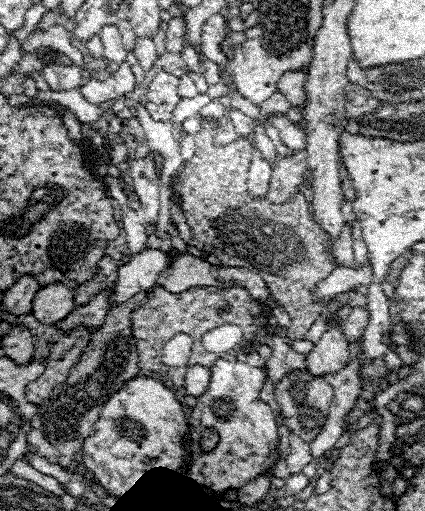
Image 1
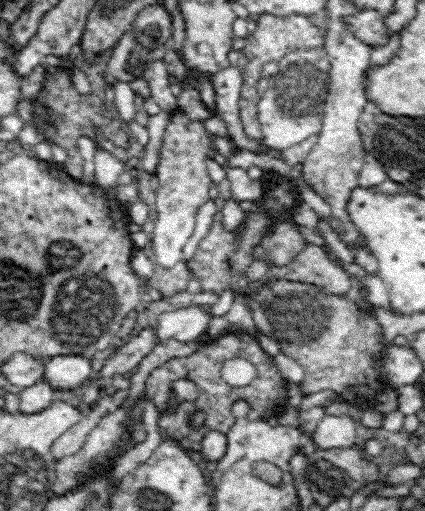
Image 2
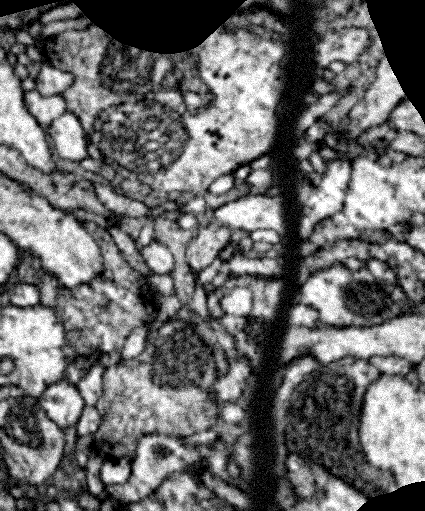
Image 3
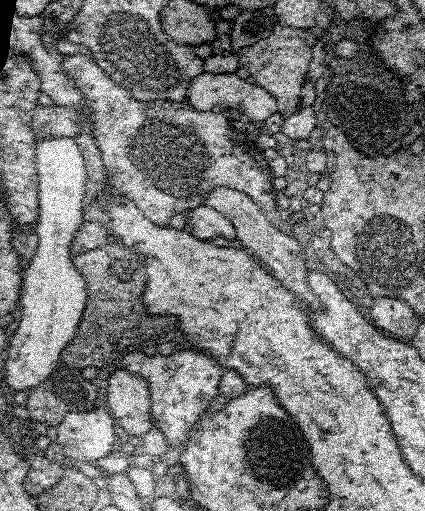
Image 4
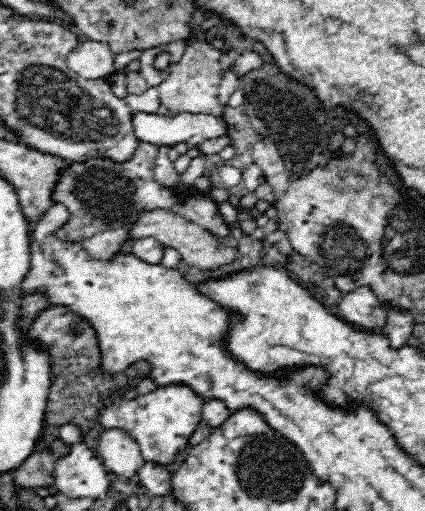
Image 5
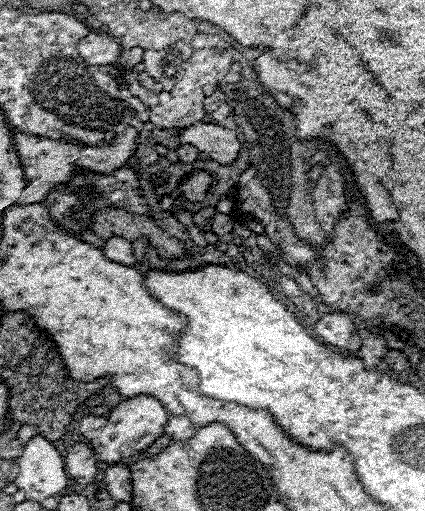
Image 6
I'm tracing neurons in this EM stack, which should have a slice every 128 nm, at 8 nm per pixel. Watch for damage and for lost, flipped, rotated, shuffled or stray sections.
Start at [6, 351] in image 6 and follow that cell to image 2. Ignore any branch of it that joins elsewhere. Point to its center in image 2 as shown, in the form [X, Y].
[340, 347]

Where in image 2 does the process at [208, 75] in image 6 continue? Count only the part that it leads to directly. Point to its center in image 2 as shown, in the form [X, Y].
[185, 188]

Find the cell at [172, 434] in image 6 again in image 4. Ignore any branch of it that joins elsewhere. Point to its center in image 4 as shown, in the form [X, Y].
[230, 386]

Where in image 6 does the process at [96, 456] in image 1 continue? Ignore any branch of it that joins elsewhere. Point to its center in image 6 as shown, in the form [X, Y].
[190, 502]

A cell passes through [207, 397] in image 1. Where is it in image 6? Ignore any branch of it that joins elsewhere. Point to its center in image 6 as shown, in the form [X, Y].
[133, 425]

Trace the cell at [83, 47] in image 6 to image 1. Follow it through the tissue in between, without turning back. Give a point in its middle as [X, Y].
[282, 43]

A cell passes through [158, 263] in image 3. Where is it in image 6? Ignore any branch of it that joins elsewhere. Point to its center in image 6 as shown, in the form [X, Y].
[117, 250]

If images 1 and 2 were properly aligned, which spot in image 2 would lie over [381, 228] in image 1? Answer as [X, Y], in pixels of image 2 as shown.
[394, 290]

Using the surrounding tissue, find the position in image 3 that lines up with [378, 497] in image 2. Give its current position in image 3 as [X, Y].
[21, 465]

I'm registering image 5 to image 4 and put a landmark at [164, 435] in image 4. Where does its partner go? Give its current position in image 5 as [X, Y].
[160, 470]

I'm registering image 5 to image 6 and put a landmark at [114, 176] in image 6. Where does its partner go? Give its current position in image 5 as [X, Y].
[129, 172]

